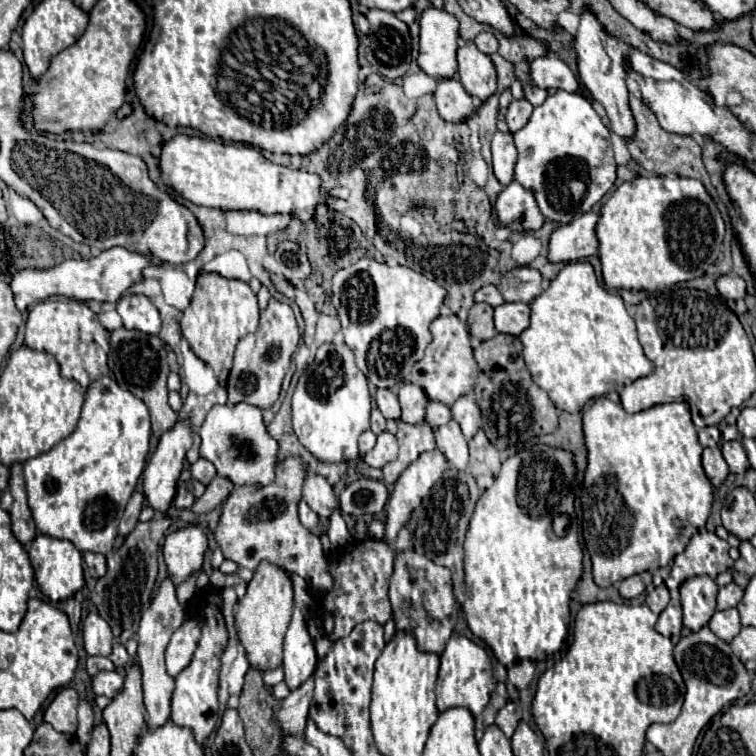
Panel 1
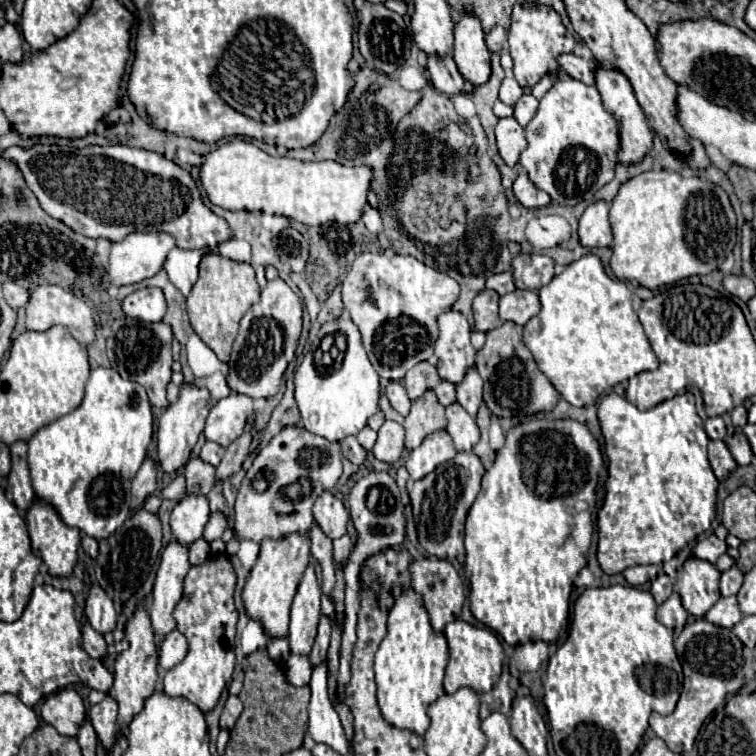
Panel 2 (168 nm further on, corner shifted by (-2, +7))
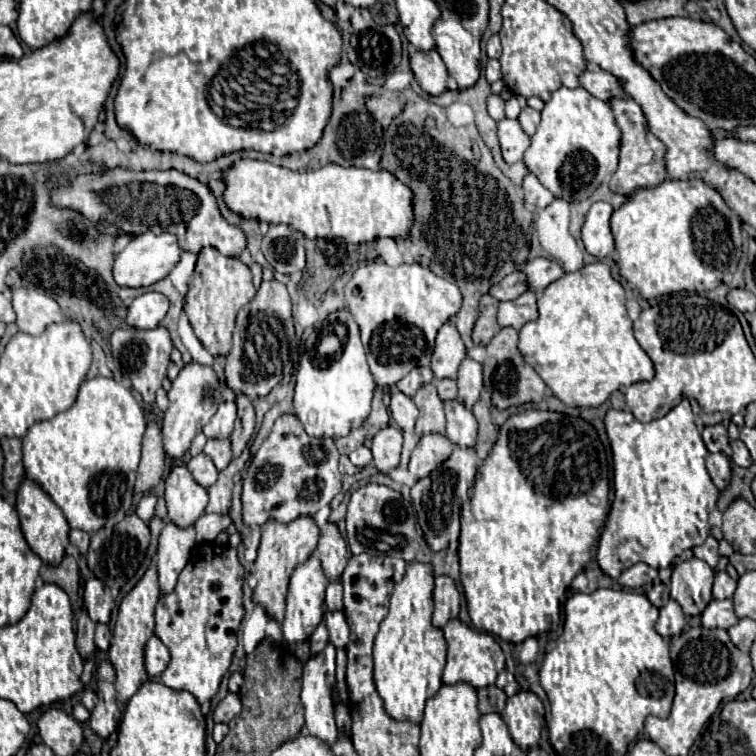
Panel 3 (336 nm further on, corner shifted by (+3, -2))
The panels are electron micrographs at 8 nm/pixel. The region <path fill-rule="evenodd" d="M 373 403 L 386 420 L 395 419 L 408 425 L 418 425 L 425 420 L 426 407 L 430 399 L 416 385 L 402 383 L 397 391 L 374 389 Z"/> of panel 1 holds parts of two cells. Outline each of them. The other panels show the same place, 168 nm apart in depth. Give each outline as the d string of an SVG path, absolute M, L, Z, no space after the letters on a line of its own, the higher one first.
M400 384L397 389L398 401L400 404L400 420L408 425L418 425L426 417L426 407L430 403L427 394L424 394L419 387L410 384Z
M376 388L373 391L373 403L376 404L379 412L381 412L386 420L400 420L401 410L397 391Z

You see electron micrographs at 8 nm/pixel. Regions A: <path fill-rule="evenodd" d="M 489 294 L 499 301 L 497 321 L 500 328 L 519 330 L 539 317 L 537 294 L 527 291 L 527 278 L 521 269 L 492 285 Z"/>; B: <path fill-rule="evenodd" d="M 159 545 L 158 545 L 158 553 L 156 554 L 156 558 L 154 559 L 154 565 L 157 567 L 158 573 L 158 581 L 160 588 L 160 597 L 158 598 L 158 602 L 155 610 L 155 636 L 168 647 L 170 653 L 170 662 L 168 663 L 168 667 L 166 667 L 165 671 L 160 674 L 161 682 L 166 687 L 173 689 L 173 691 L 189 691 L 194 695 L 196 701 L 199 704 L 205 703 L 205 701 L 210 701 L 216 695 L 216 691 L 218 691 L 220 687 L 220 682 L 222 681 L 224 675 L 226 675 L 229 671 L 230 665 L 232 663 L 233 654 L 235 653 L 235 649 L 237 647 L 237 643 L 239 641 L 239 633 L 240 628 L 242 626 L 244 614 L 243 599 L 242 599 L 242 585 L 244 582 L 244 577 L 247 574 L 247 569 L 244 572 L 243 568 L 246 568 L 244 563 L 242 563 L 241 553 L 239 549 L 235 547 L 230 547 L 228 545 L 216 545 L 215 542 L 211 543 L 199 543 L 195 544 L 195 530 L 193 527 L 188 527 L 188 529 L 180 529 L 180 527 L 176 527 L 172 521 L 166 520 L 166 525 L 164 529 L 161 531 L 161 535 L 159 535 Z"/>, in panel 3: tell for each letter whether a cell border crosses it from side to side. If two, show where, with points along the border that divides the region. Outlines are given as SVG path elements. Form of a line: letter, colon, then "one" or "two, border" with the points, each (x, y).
A: two, border (526, 291), (516, 298), (499, 302)
B: two, border (195, 544), (192, 547), (189, 559), (177, 577), (174, 588), (160, 596)

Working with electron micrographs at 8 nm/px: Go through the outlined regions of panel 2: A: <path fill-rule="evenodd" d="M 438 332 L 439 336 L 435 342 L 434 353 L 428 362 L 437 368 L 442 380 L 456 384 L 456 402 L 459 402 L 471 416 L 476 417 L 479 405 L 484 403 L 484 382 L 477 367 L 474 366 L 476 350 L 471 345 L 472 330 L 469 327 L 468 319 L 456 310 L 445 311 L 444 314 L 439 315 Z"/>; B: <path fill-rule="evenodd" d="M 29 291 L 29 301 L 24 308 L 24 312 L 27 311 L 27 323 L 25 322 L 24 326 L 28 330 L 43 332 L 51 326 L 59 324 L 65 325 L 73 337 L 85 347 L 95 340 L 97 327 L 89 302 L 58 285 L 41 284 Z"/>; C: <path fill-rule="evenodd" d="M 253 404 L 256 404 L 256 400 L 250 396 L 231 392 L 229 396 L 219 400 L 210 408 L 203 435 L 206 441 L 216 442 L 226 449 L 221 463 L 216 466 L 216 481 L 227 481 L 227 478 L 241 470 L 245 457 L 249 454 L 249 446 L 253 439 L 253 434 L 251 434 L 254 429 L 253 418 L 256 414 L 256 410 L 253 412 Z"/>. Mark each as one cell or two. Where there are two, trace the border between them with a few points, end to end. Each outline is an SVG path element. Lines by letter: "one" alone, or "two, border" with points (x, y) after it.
A: two, border (473, 365), (464, 372), (462, 380), (456, 385)
B: one
C: two, border (252, 418), (244, 424), (239, 435), (225, 448)

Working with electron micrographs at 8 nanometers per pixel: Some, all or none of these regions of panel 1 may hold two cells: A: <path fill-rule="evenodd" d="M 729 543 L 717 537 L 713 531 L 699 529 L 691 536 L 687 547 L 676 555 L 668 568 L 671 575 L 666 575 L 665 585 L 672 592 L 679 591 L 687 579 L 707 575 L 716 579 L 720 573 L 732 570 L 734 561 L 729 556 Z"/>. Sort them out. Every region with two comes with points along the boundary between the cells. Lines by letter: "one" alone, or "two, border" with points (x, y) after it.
A: one

